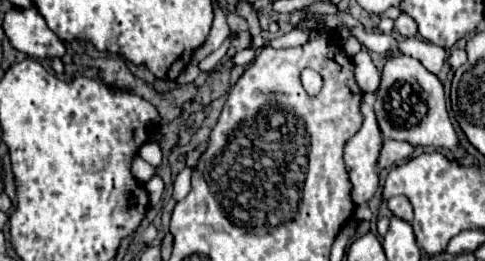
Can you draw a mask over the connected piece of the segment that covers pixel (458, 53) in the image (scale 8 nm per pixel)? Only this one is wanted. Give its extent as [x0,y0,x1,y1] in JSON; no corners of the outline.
[447,48,467,68]

